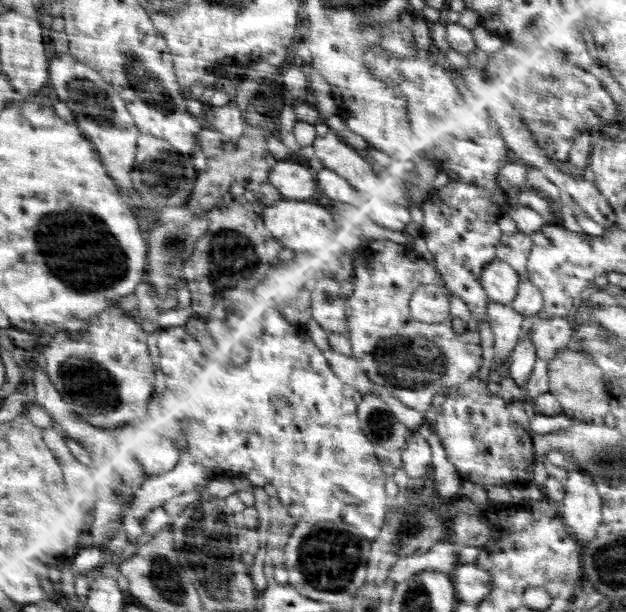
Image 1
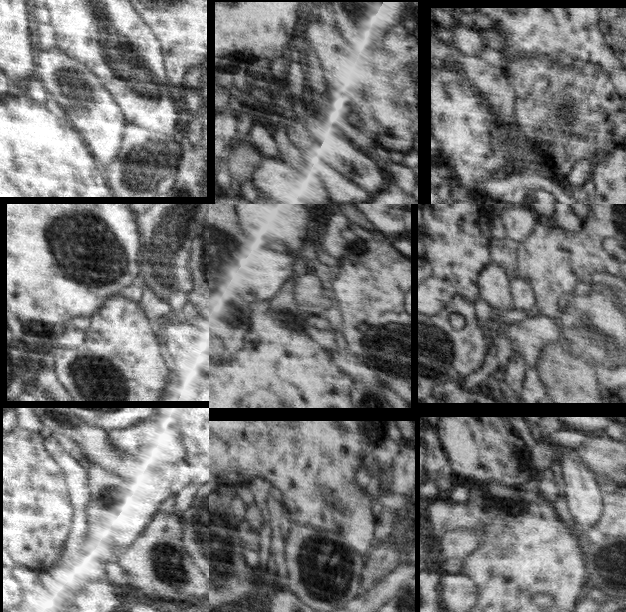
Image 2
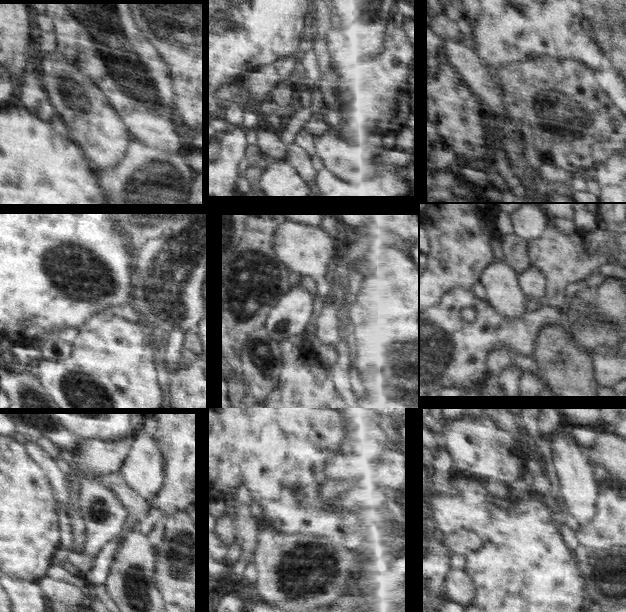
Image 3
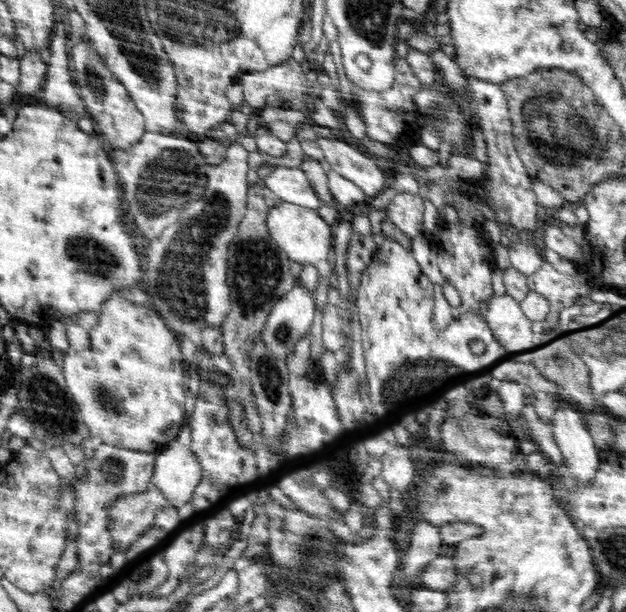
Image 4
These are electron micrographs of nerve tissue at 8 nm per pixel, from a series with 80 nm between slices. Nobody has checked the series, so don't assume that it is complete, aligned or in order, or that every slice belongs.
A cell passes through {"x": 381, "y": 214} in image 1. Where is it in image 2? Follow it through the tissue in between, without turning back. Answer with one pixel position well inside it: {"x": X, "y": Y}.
{"x": 383, "y": 207}

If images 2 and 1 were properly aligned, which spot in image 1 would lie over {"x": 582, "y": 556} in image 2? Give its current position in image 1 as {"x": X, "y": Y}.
{"x": 578, "y": 555}

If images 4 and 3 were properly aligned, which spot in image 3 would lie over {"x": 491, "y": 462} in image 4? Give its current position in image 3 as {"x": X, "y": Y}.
{"x": 494, "y": 476}

